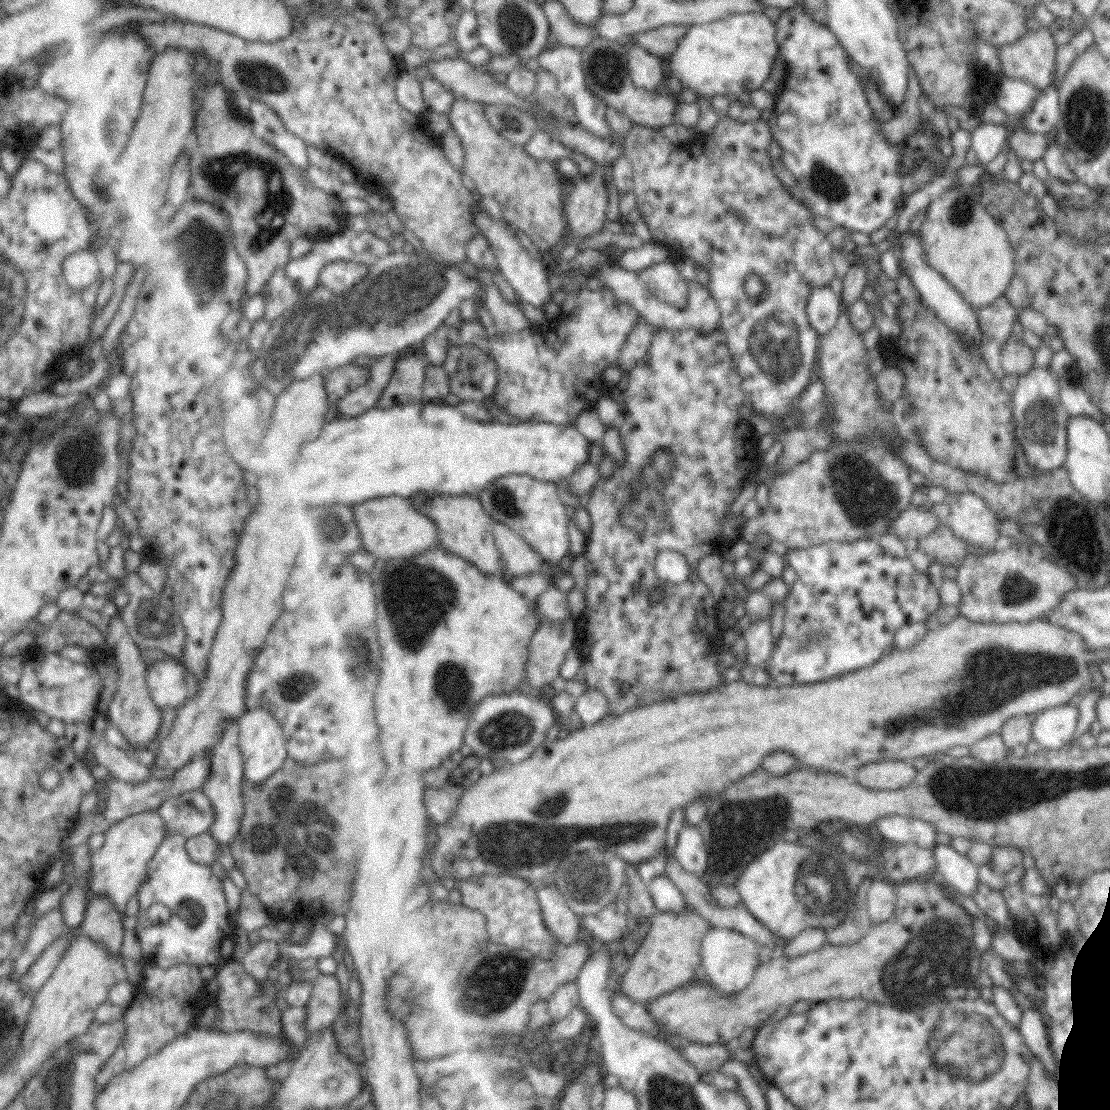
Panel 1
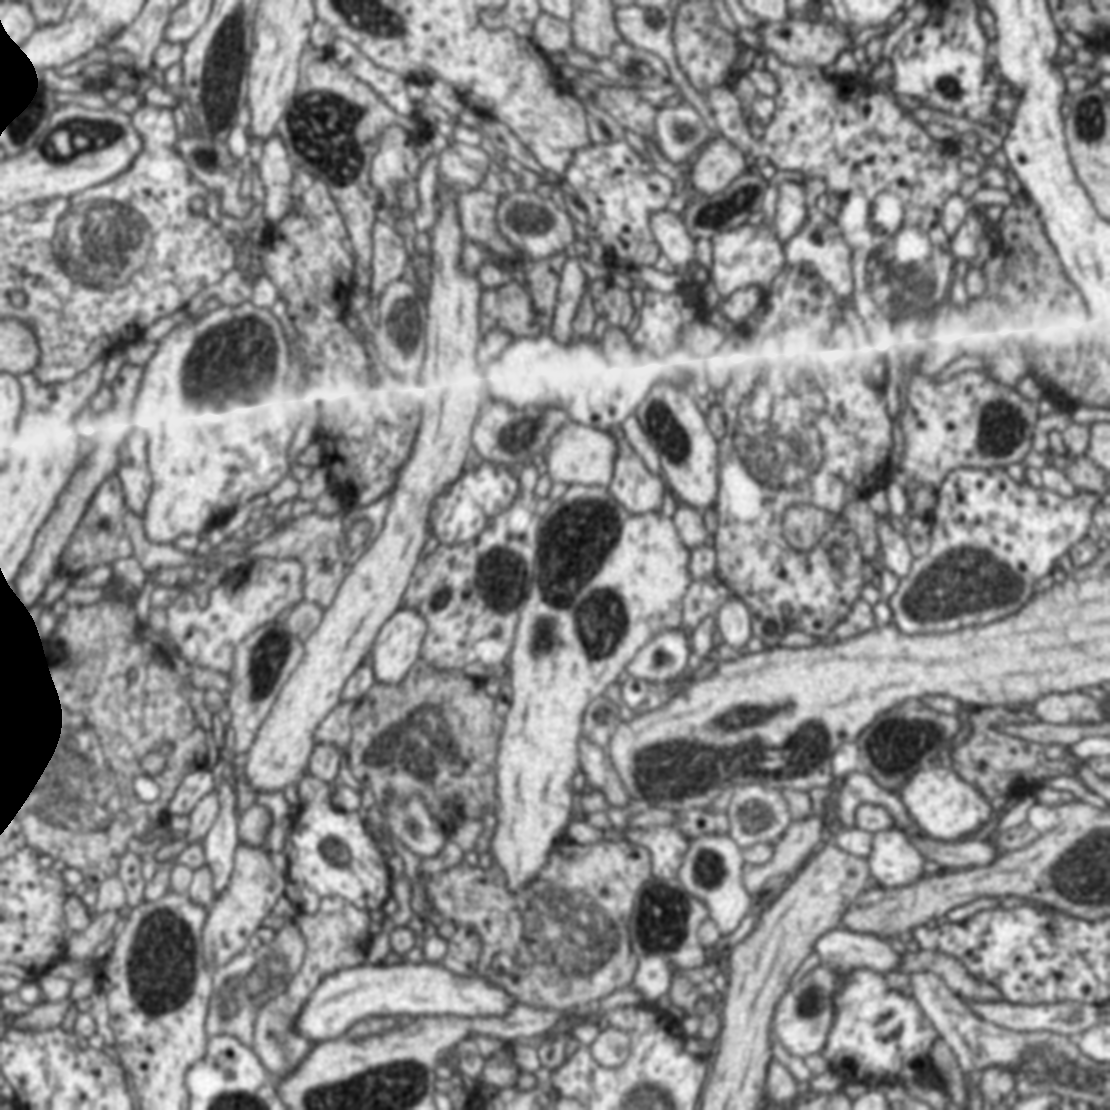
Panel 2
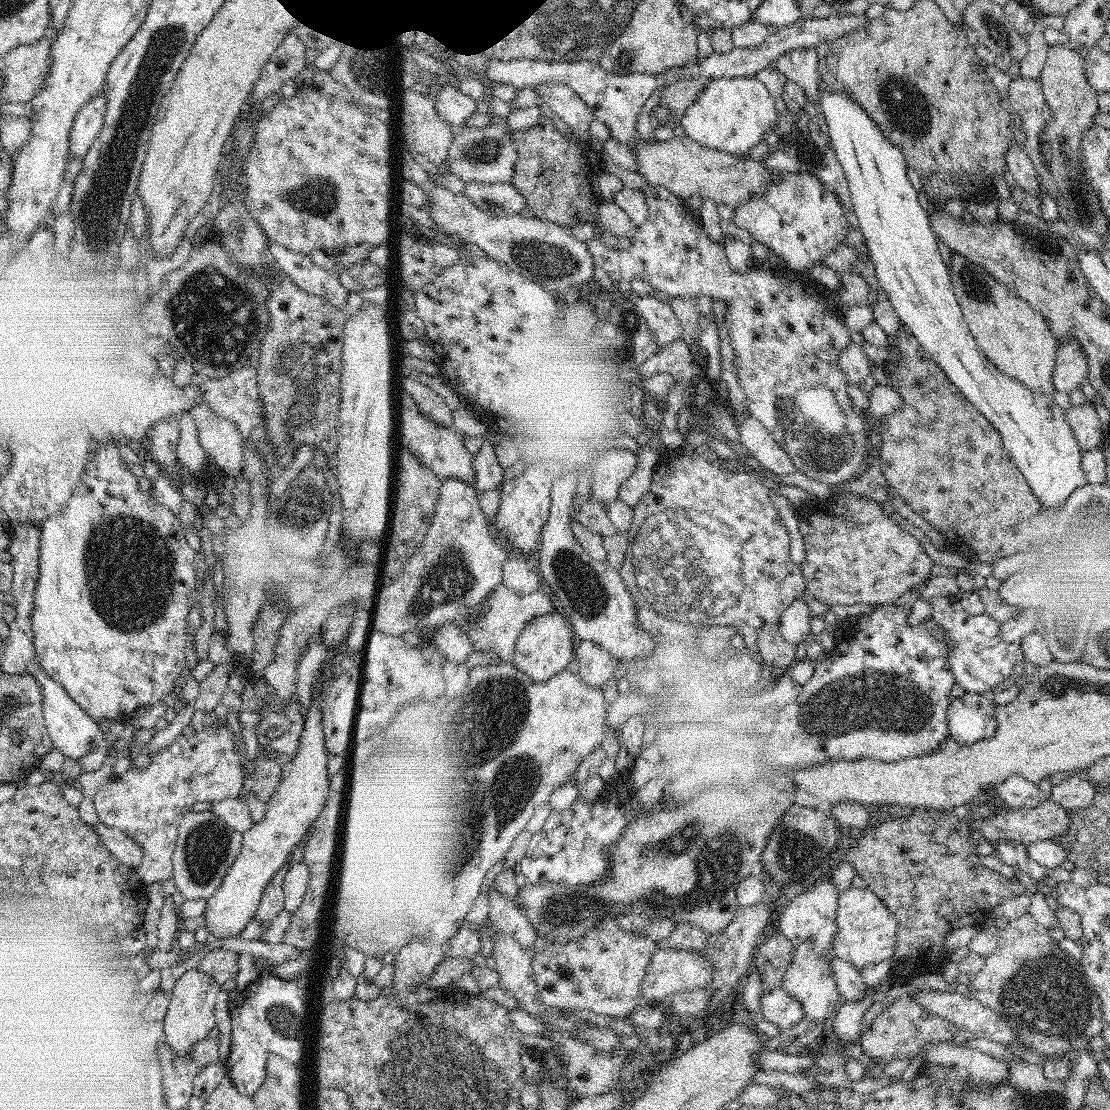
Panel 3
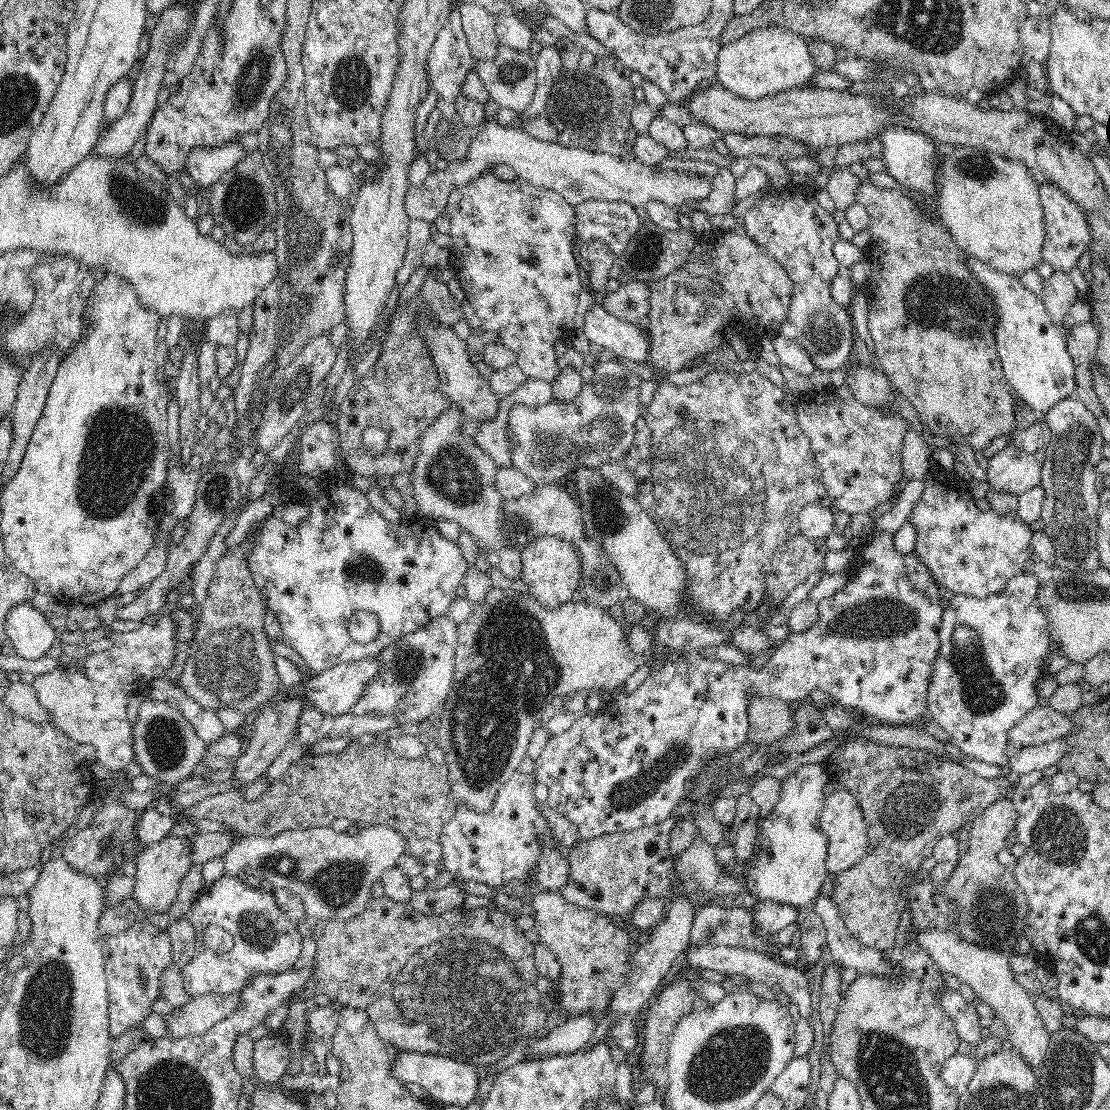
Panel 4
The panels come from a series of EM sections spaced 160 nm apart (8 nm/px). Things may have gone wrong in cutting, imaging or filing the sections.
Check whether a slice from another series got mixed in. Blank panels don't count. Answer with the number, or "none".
none

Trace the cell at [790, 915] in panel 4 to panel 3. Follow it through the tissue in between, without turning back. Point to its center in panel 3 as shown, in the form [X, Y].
[780, 1009]

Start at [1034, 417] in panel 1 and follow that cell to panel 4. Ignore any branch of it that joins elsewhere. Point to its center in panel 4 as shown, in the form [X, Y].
[1069, 486]

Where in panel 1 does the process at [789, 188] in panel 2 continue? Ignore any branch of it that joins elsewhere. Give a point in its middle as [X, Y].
[664, 281]

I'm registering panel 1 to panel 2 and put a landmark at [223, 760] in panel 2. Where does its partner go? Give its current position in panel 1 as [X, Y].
[86, 817]

